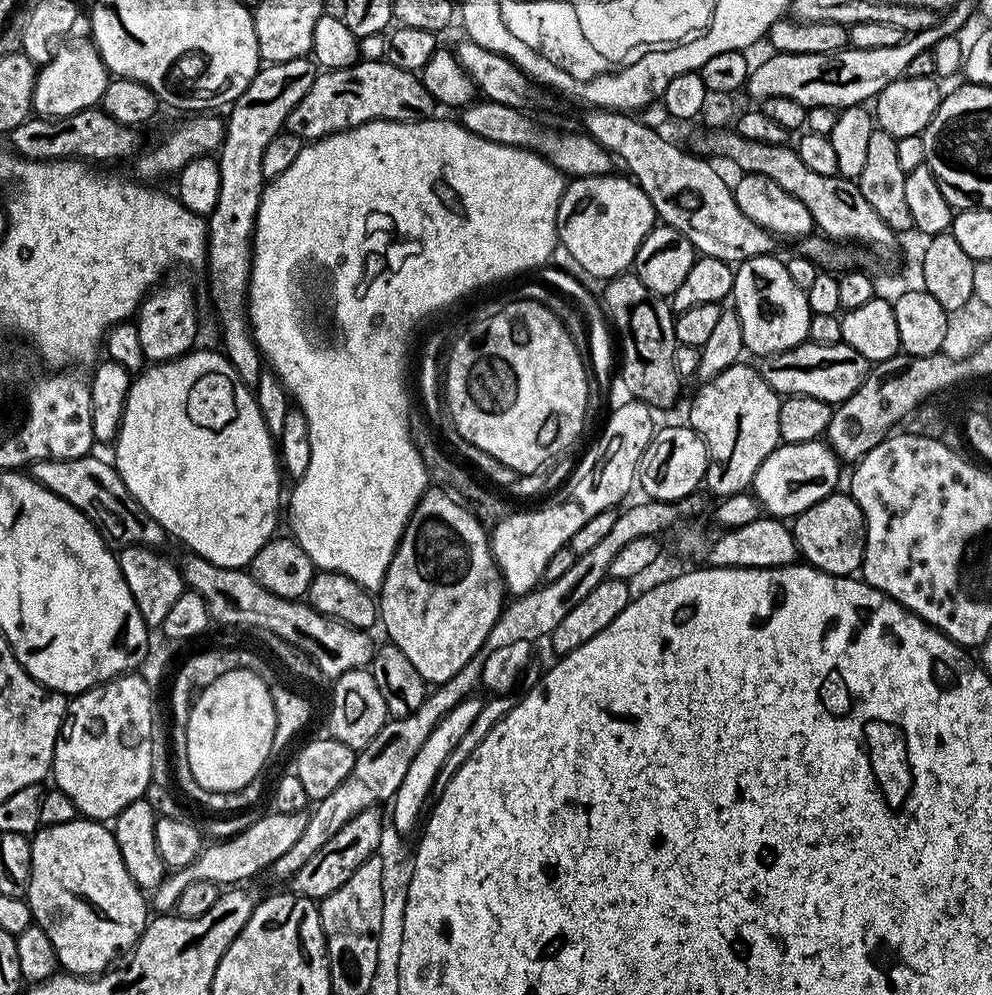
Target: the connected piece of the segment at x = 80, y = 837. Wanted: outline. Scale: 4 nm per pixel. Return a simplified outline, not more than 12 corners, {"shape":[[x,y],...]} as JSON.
{"shape":[[107,823],[41,827],[26,899],[59,967],[131,953],[149,901]]}

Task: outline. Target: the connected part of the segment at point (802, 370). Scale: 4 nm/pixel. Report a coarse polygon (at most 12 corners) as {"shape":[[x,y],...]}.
{"shape":[[805,342],[763,357],[785,397],[835,406],[858,387],[855,350]]}

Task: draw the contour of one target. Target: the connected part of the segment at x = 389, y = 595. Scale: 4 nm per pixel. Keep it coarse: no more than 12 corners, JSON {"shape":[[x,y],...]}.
{"shape":[[429,487],[378,620],[433,685],[505,607],[489,533]]}

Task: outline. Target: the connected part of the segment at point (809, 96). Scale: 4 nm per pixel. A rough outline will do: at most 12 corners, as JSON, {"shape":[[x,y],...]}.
{"shape":[[952,17],[898,46],[769,55],[749,71],[762,102],[867,105],[916,55],[959,33]]}

